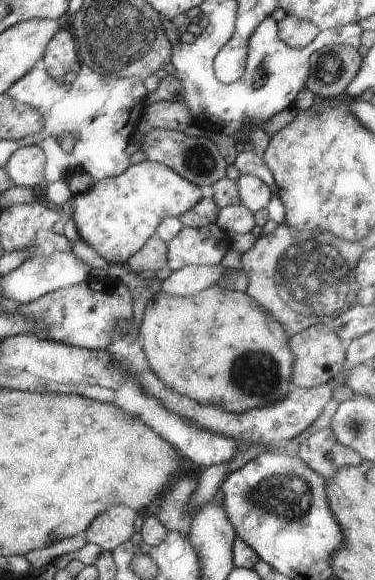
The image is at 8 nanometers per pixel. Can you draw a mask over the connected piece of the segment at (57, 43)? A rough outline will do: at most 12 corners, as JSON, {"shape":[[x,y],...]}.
{"shape":[[67,26],[48,43],[41,64],[57,81],[81,66]]}

